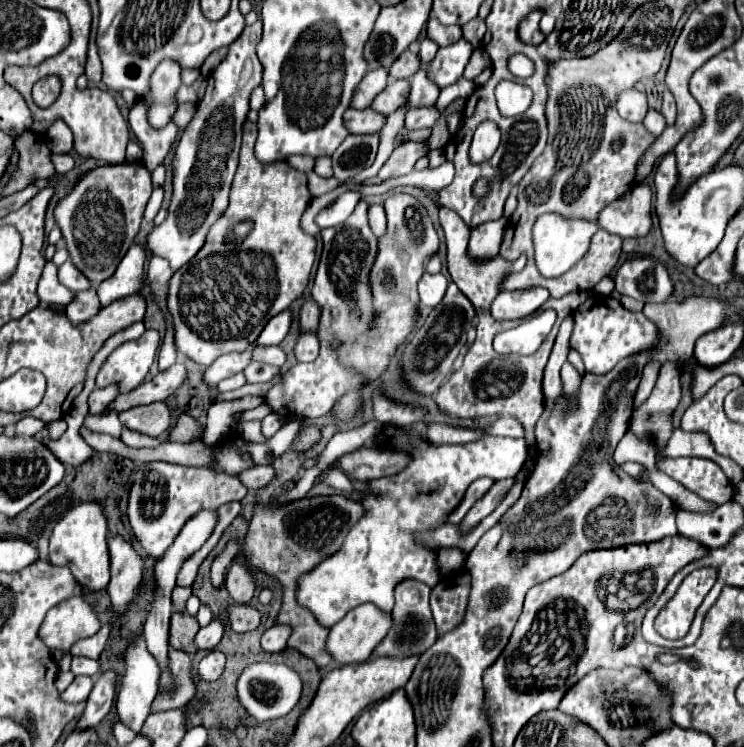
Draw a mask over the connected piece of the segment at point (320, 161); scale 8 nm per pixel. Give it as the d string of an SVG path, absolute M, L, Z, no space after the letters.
M316 157L314 159L314 171L316 171L316 175L320 175L324 179L330 179L332 177L332 161L330 161L330 157Z

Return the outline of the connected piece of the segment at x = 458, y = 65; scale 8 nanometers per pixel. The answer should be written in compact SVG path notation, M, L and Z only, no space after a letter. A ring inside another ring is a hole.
M464 37L454 45L440 47L438 55L428 65L428 73L432 73L432 81L436 81L436 85L442 85L442 87L456 83L462 77L472 51L474 51L472 43L466 41Z

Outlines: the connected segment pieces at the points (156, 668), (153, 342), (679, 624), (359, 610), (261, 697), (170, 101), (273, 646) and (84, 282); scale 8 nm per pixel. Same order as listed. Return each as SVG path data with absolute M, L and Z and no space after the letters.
M136 637L128 643L128 647L124 649L122 653L124 657L124 663L126 663L126 669L124 669L124 675L120 677L120 683L118 683L118 693L116 693L116 711L118 711L118 717L120 721L132 729L132 731L140 731L146 717L150 715L150 705L158 693L158 683L160 683L160 665L158 661L154 659L154 655L148 651L146 647L146 641L144 637Z
M154 329L144 331L140 339L122 343L102 365L96 387L118 385L120 393L128 393L138 387L154 363L156 351L160 347L160 335Z
M698 569L692 571L680 585L676 599L672 599L666 609L660 611L660 635L666 639L680 639L688 633L688 625L692 623L694 611L700 607L702 597L716 583L716 569Z
M360 605L330 629L326 651L338 665L352 665L352 663L366 661L372 649L384 639L384 633L388 633L388 625L392 625L390 613L380 613L376 605Z
M252 663L244 669L236 681L236 697L246 711L258 723L288 715L302 697L302 680L296 671L285 664Z
M166 59L156 67L152 75L152 91L146 95L146 99L152 101L148 111L148 121L156 129L166 127L176 111L174 95L182 85L180 71L182 71L180 65L176 65L172 59Z
M274 625L262 635L262 649L264 651L282 651L282 649L286 649L288 637L290 637L288 625Z
M66 261L64 265L58 267L58 279L60 283L64 283L64 287L68 287L70 291L78 293L78 291L86 291L90 289L90 281L72 265L72 261Z

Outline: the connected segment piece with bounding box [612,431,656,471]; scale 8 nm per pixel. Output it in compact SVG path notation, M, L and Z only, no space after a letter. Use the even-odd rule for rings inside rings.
M630 431L622 437L622 441L618 443L616 451L614 451L614 463L616 465L622 465L626 461L636 461L644 467L650 467L656 463L656 457L654 457L654 447L650 447L650 441L642 441L638 439L636 435L632 435Z

